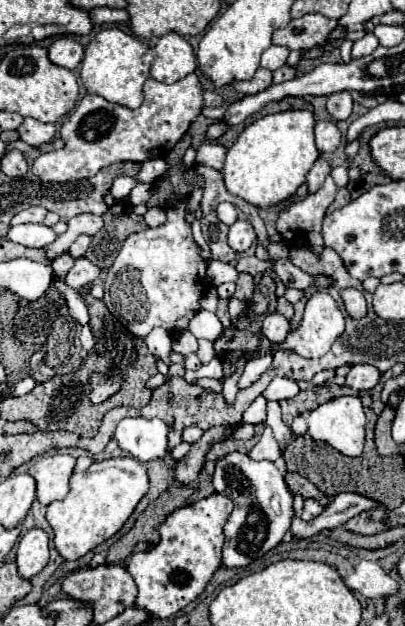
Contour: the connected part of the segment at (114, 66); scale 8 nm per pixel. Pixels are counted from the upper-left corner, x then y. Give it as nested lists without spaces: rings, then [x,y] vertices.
[[[105,28],[85,48],[79,76],[89,94],[97,94],[109,102],[135,110],[143,102],[143,84],[149,78],[153,58],[155,50],[147,42],[141,42],[139,38],[125,34],[119,28]]]

